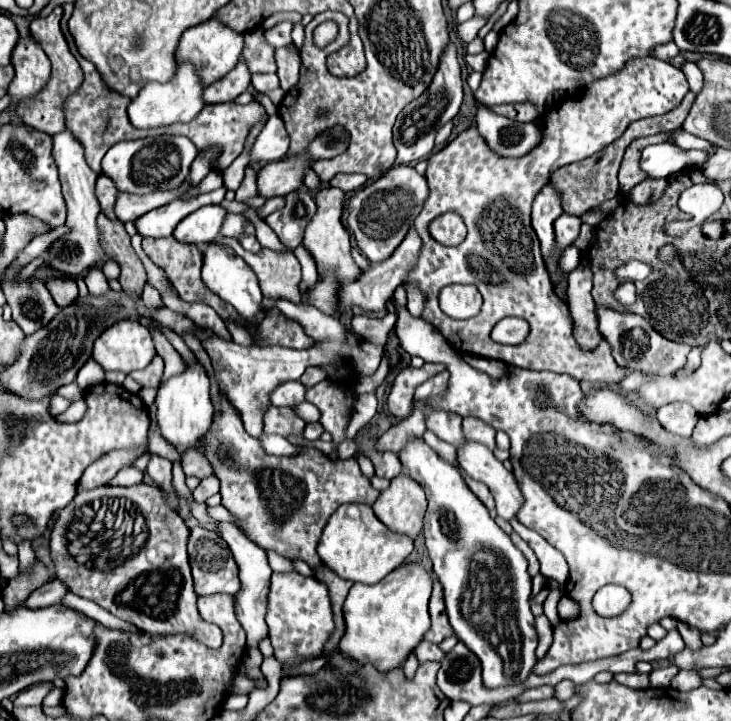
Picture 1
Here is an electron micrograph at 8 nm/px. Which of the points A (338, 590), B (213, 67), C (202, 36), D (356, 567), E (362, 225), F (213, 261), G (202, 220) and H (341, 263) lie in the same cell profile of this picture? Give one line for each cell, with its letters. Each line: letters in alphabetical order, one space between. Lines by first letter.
A
B C
D
E
F
G
H

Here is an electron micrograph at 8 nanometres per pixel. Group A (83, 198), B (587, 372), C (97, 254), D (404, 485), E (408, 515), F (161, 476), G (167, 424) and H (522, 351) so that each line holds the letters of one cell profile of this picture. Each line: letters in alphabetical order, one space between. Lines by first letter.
A C
B H
D E
F
G

